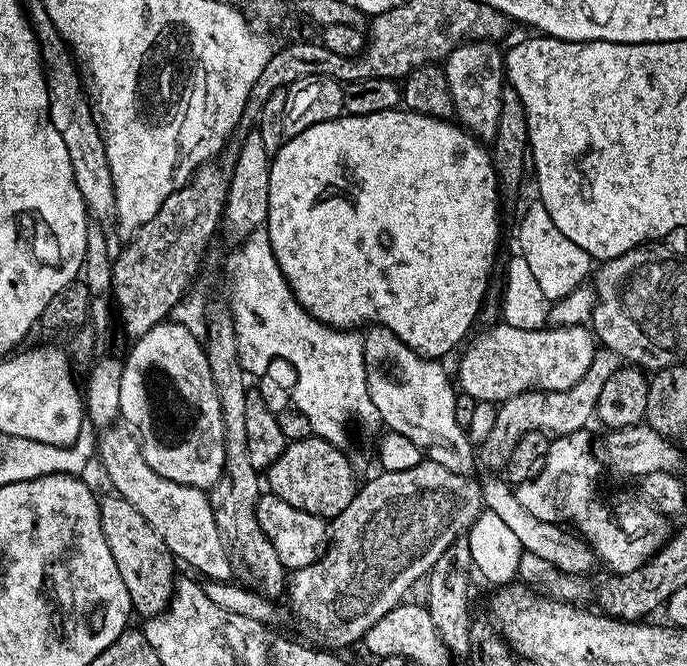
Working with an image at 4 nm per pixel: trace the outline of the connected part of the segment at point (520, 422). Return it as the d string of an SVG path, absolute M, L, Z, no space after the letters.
M607 350L597 351L590 370L570 390L558 390L557 392L541 392L533 390L523 392L517 396L511 396L497 407L494 430L484 439L482 451L488 455L492 464L507 465L508 456L514 450L518 438L522 438L524 432L543 432L545 434L567 434L579 432L585 427L588 419L593 419L596 404L599 402L599 394L607 378L622 367L622 360L614 352Z

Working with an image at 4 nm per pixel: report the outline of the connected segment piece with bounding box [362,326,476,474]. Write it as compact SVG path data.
M372 326L365 332L368 333L363 333L362 339L368 389L383 427L402 434L402 438L410 438L410 442L414 442L427 459L438 462L438 466L446 466L451 472L471 473L476 464L472 457L474 445L467 431L458 426L458 418L454 418L458 392L453 377L451 380L440 365L443 363L418 355L385 328Z

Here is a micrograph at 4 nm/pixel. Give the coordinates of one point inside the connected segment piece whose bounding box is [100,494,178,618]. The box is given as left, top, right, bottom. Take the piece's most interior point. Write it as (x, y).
(148, 567)

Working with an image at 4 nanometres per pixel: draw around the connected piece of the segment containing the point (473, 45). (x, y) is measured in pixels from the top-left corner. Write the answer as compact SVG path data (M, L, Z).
M470 40L466 44L459 44L442 64L446 82L450 82L450 94L454 98L455 119L481 142L495 140L498 134L498 114L502 114L502 90L506 87L506 73L504 52L496 48L499 47L491 40Z

